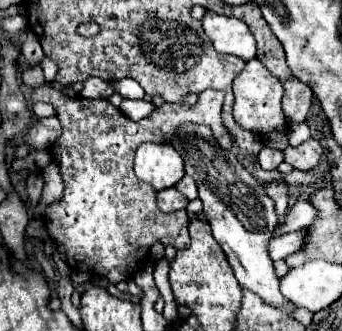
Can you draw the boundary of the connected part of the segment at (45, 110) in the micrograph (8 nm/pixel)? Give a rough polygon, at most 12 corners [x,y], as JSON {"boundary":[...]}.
{"boundary":[[34,103],[32,110],[37,118],[56,116],[51,104]]}

